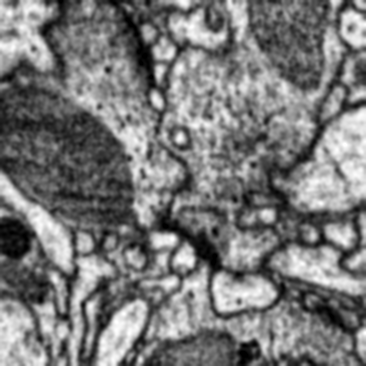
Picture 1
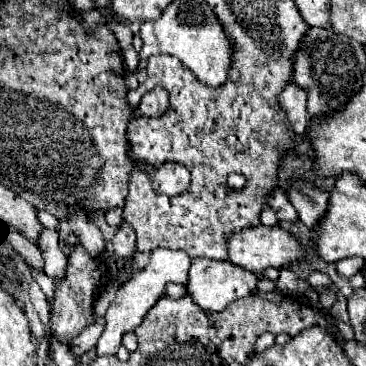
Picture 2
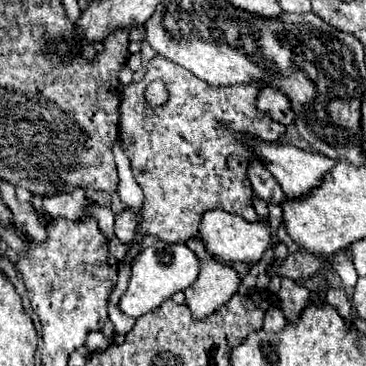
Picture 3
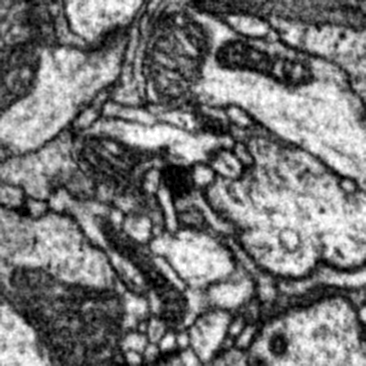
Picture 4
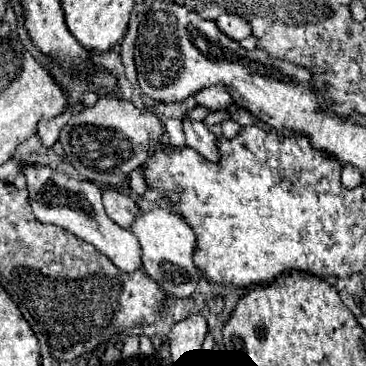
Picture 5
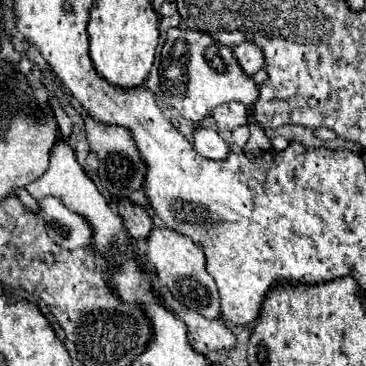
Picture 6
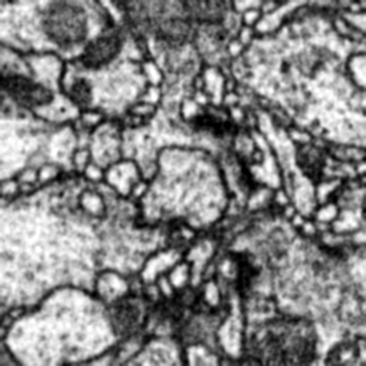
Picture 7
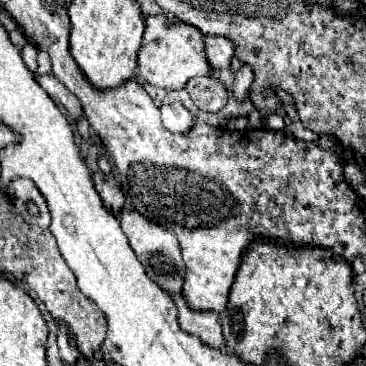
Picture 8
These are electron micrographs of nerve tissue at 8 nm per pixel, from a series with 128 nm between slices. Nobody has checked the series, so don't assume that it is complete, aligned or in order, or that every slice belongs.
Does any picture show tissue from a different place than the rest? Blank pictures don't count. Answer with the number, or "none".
7

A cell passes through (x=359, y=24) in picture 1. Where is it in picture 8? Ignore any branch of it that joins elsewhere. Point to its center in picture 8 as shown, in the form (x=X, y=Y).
(x=219, y=51)

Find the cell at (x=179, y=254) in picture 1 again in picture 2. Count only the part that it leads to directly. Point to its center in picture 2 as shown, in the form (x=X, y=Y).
(x=134, y=300)

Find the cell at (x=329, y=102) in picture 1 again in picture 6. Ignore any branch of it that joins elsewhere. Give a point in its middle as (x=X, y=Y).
(x=228, y=117)

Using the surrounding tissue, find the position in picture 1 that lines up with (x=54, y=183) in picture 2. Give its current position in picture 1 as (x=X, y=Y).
(x=70, y=189)

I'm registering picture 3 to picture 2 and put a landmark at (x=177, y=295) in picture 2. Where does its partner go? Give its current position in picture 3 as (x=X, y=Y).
(x=178, y=286)

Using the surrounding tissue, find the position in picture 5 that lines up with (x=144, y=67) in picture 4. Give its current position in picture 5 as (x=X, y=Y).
(x=138, y=55)

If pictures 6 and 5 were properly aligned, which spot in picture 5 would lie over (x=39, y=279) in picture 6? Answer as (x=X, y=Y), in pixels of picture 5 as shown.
(x=10, y=258)

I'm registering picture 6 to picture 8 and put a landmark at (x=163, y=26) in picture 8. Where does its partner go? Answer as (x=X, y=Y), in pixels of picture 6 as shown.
(x=179, y=46)

